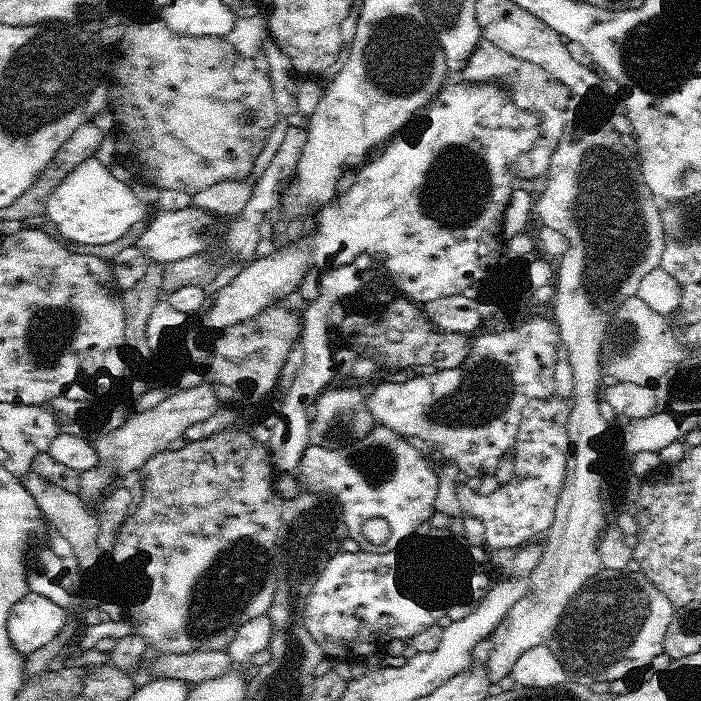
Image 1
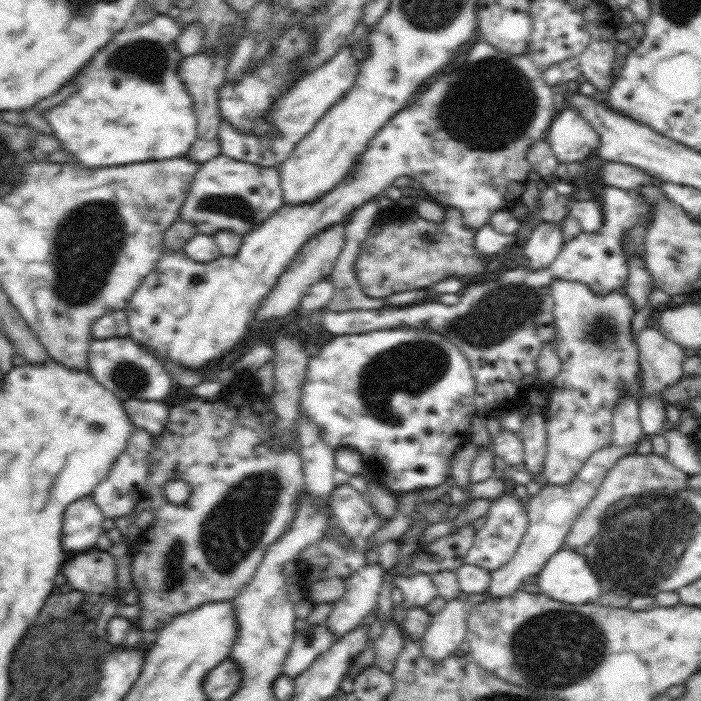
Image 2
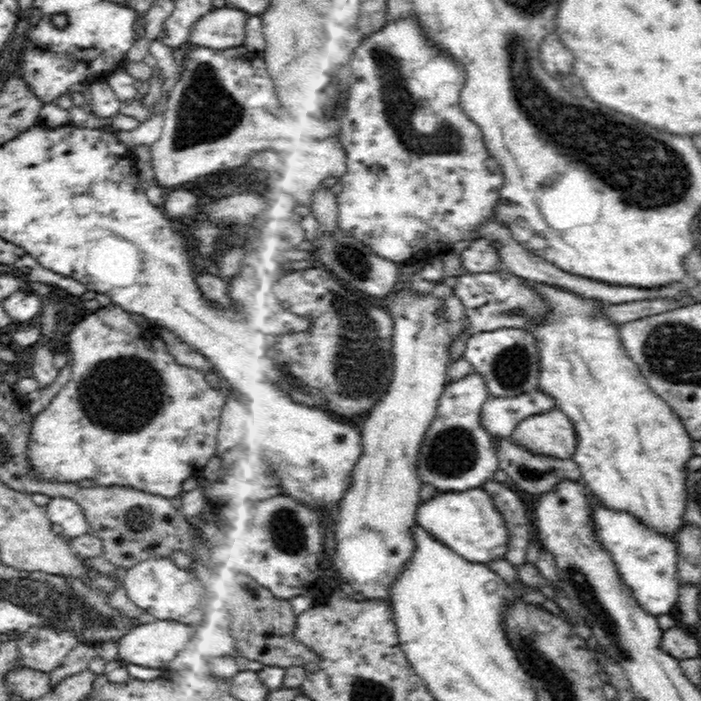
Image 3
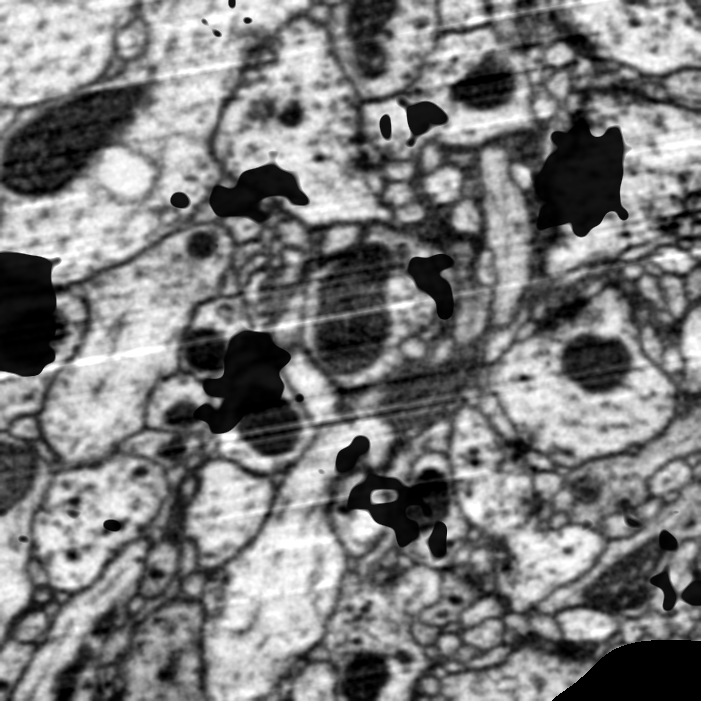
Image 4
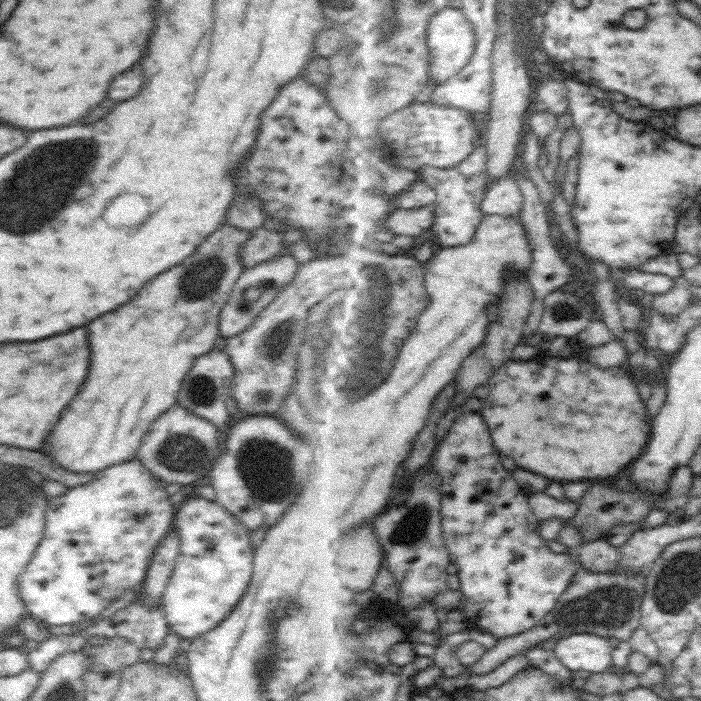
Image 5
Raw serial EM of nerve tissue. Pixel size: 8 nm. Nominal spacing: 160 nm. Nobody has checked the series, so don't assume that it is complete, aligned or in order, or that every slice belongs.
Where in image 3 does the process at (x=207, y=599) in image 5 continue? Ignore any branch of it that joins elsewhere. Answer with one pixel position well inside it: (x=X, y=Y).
(x=468, y=524)

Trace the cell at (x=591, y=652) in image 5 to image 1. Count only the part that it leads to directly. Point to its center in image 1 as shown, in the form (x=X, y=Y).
(x=538, y=667)

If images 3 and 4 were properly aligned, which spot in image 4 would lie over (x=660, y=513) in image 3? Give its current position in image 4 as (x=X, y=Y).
(x=55, y=493)

